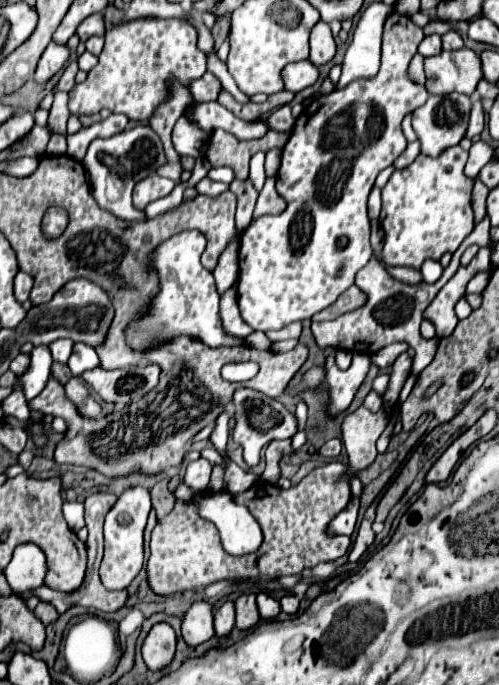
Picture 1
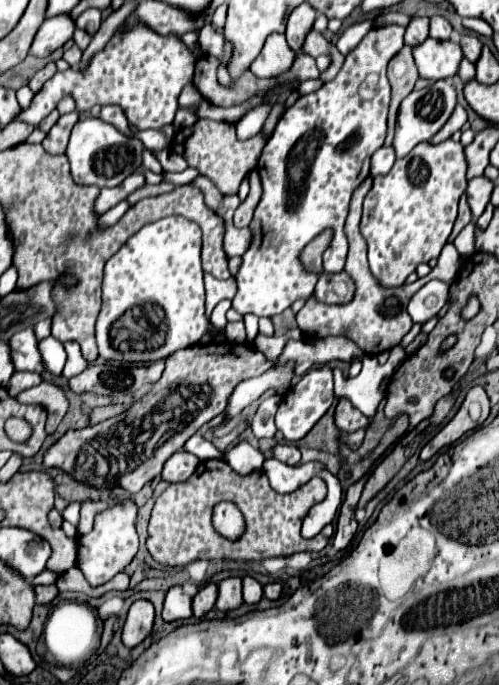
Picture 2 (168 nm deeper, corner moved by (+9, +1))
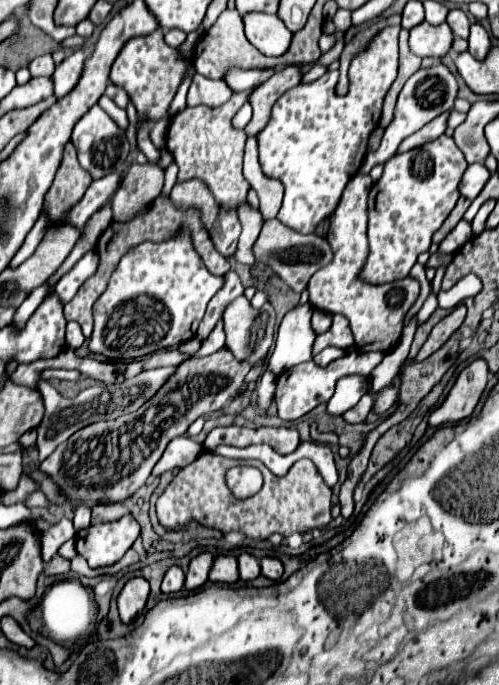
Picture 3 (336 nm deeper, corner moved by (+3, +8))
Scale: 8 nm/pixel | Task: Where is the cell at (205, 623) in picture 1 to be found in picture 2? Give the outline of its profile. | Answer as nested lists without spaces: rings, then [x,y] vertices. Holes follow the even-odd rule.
[[[174,585],[166,591],[162,617],[166,621],[178,621],[178,619],[192,617],[192,599],[182,591],[180,585]]]

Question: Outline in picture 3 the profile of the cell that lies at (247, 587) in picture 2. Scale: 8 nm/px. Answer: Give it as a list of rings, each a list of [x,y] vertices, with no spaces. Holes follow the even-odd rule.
[[[240,554],[238,556],[238,570],[240,570],[240,580],[250,582],[260,576],[260,562],[250,554]]]

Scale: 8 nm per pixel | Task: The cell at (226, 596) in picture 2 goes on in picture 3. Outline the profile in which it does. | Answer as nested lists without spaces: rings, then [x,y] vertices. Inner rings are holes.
[[[218,556],[214,560],[214,566],[210,570],[210,582],[212,584],[236,584],[240,580],[238,576],[238,560],[234,556]]]

